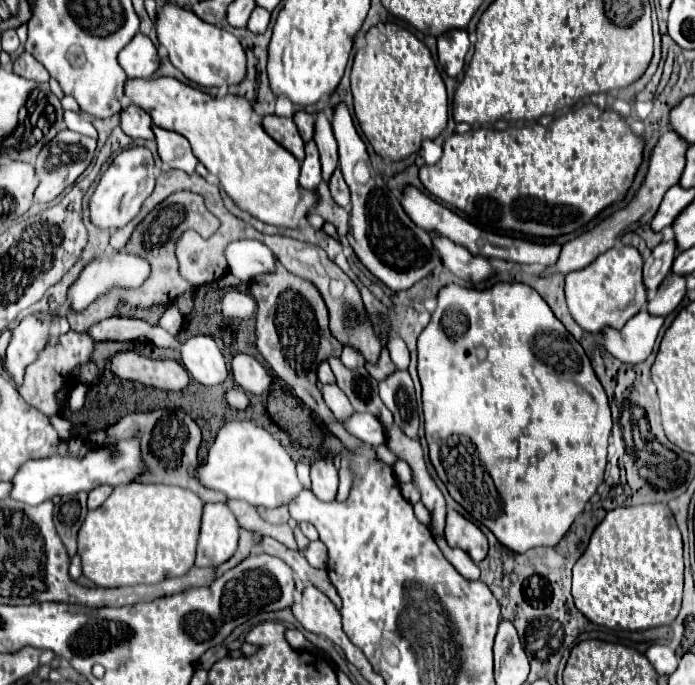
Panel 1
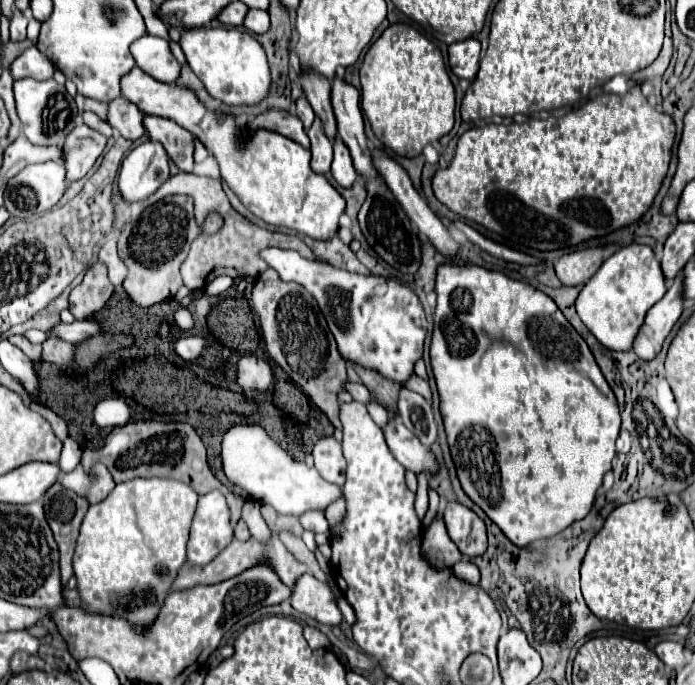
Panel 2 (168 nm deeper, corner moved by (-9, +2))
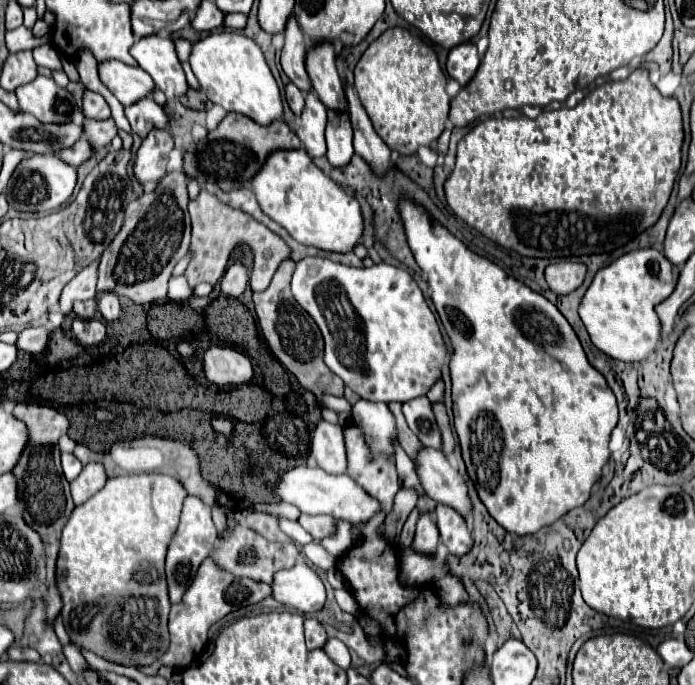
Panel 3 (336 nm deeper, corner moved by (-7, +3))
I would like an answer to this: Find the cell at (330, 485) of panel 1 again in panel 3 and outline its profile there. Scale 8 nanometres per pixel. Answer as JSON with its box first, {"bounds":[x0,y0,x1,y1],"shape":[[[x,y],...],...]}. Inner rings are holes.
{"bounds":[311,421,347,475],"shape":[[[321,421],[313,433],[311,455],[317,459],[317,465],[325,473],[335,473],[335,475],[343,473],[347,469],[347,459],[345,459],[345,443],[341,427]]]}

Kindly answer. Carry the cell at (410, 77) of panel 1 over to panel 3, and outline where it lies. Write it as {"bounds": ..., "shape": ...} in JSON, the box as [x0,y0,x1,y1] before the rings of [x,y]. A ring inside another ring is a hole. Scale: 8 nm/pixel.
{"bounds":[355,27,449,155],"shape":[[[403,27],[387,29],[367,47],[355,67],[355,89],[369,119],[373,121],[377,135],[401,155],[413,155],[421,145],[431,145],[443,133],[445,119],[449,115],[449,97],[445,93],[445,85],[447,79],[439,67],[437,53],[421,37],[411,35]]]}

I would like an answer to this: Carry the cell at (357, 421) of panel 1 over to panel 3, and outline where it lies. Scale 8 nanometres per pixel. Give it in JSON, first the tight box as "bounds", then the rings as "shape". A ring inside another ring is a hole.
{"bounds":[415,447,471,517],"shape":[[[421,447],[415,455],[415,471],[419,473],[423,491],[433,501],[453,507],[463,517],[469,515],[471,501],[467,497],[467,485],[439,449]]]}

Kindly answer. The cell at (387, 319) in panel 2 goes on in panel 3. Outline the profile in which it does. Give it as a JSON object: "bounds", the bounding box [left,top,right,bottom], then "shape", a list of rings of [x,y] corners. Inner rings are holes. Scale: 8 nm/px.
{"bounds":[291,257,445,403],"shape":[[[305,257],[297,261],[297,269],[291,279],[291,291],[297,303],[315,319],[325,339],[325,363],[349,385],[359,397],[369,401],[399,401],[405,403],[419,395],[441,377],[441,363],[445,361],[445,343],[439,333],[435,315],[431,313],[415,279],[393,265],[373,267],[347,267],[323,257]]]}

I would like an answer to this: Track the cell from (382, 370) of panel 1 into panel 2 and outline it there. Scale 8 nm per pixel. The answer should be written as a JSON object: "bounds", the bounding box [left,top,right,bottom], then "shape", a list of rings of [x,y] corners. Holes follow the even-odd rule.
{"bounds":[407,376,431,402],"shape":[[[415,376],[413,380],[409,380],[409,382],[407,382],[407,388],[419,392],[423,398],[427,398],[427,400],[431,402],[431,388],[429,388],[429,384],[427,384],[425,380],[421,380],[419,376]]]}

